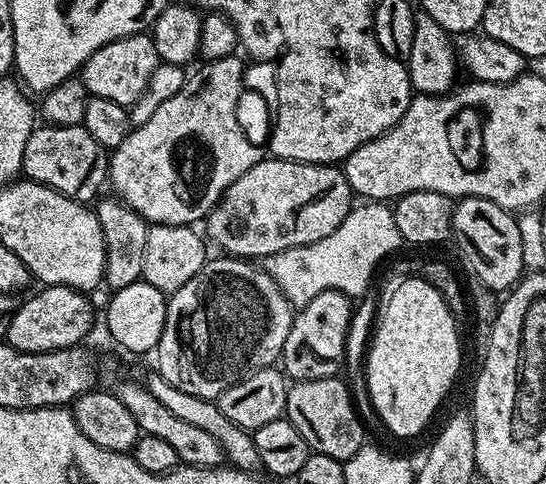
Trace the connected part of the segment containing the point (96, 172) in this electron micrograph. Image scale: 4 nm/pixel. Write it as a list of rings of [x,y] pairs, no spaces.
[[[39,125],[28,136],[28,145],[24,148],[22,174],[29,181],[39,182],[77,202],[93,203],[103,193],[102,185],[108,182],[108,152],[85,128],[56,128]]]

